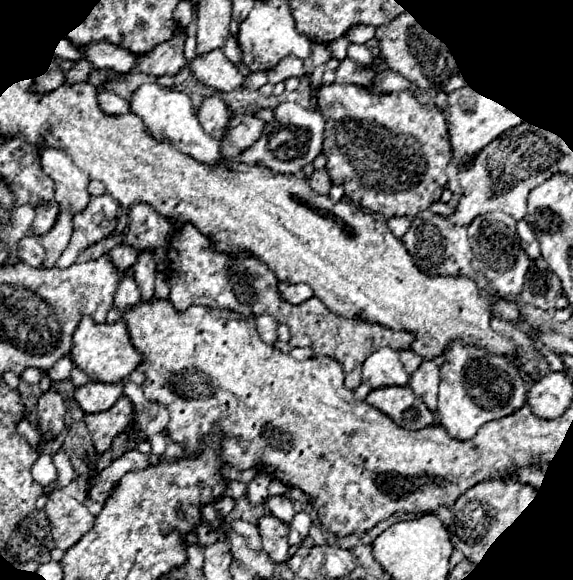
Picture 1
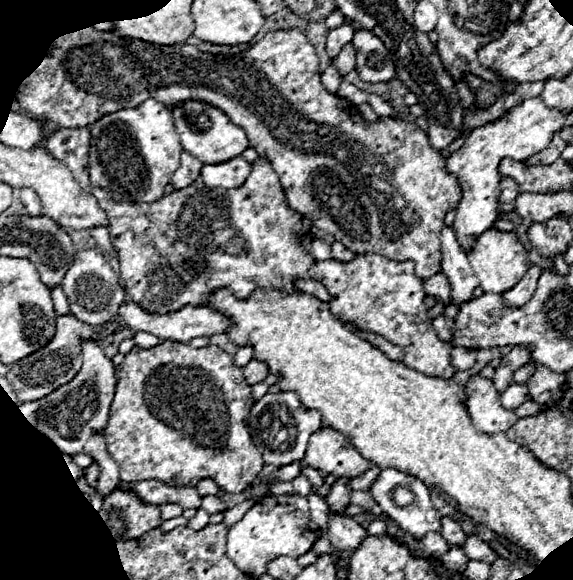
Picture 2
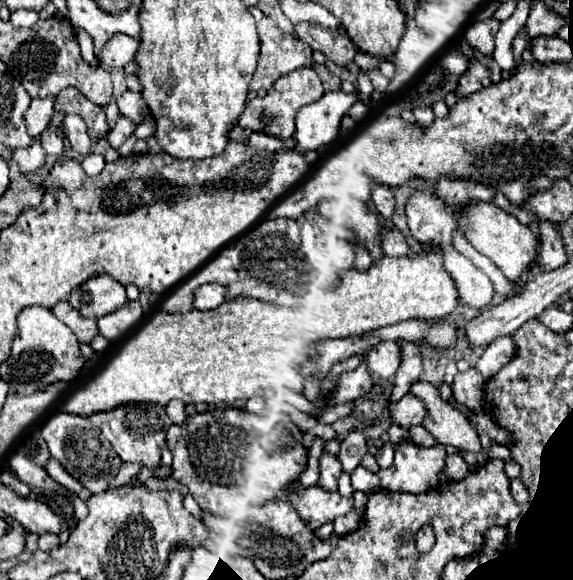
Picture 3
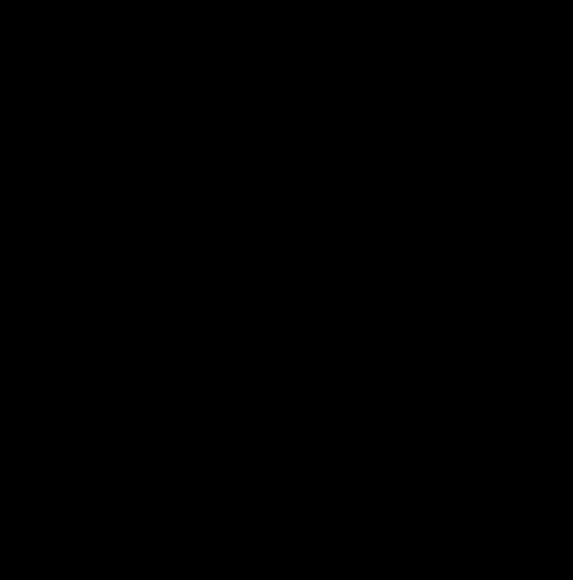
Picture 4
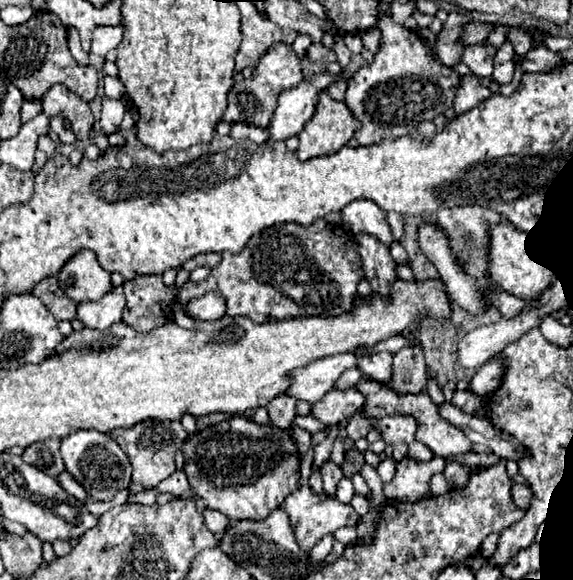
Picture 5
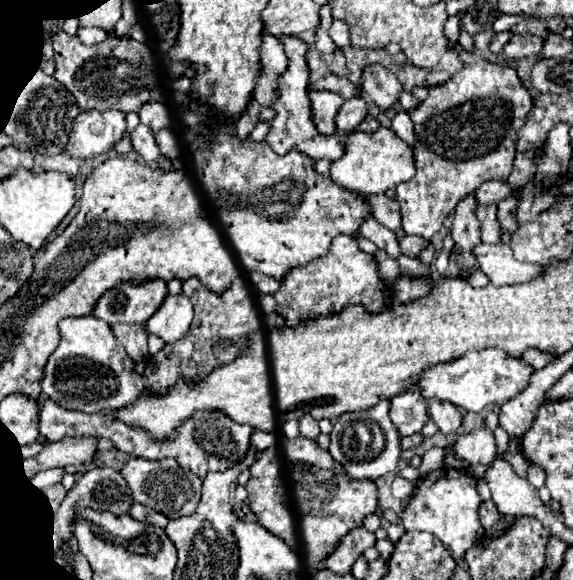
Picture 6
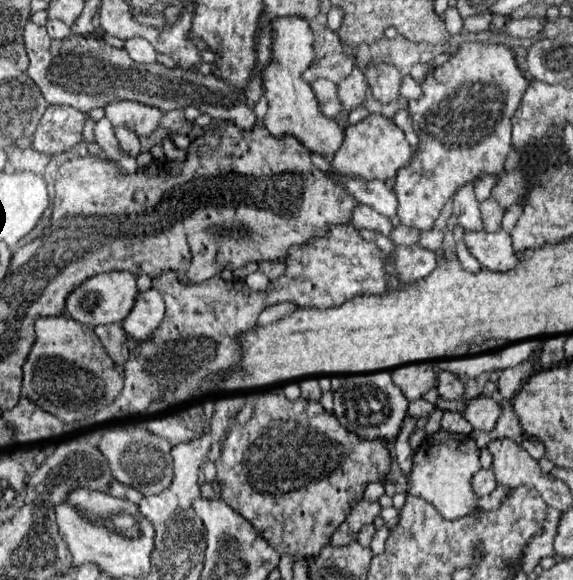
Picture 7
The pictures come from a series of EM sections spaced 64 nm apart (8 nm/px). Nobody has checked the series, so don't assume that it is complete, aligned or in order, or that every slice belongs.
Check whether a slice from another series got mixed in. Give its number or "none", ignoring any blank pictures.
none

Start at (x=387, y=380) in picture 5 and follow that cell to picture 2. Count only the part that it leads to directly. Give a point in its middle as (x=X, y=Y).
(x=338, y=496)

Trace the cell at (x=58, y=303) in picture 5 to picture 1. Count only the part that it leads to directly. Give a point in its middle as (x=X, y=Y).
(x=425, y=381)

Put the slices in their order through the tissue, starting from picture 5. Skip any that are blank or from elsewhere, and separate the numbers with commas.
5, 3, 1, 6, 7, 2

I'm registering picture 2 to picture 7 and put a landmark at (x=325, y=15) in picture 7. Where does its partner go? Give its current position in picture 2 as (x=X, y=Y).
(x=569, y=142)

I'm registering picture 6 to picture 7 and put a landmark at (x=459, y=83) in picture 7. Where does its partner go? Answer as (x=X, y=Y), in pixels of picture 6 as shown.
(x=466, y=98)

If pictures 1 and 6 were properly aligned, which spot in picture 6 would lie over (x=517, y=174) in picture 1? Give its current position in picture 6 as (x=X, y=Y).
(x=198, y=556)

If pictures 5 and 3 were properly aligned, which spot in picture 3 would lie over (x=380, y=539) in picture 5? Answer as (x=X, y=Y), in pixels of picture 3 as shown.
(x=380, y=527)

